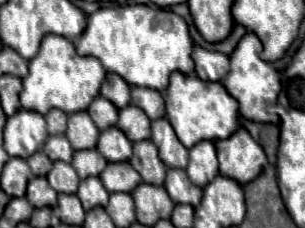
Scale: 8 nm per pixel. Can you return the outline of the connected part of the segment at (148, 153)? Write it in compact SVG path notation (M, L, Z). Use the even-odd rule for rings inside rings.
M147 140L147 142L135 142L133 146L135 146L135 150L133 150L129 164L141 174L143 182L157 184L157 186L163 184L167 166L159 160L155 144L151 140Z

